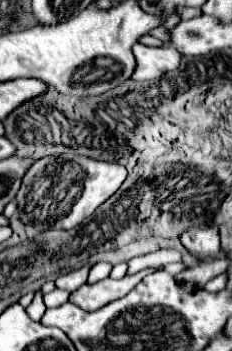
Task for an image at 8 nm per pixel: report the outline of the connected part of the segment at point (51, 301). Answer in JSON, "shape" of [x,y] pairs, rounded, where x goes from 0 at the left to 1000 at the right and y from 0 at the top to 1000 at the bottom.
{"shape":[[[237,821],[228,832],[194,838],[185,849],[194,849],[194,872],[203,872],[203,877],[228,877],[228,872],[254,872],[254,866],[272,866],[280,855],[297,855],[297,832]]]}

